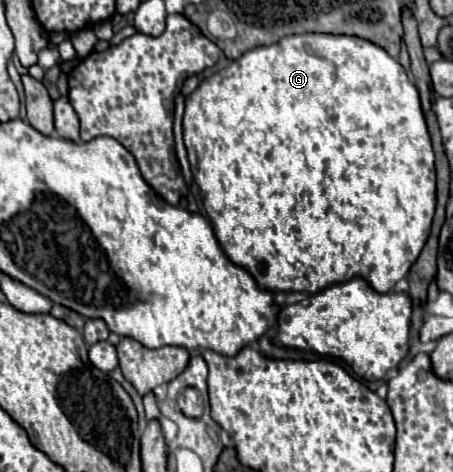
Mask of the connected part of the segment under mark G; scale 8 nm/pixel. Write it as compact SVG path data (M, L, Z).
M312 32L286 36L276 44L252 48L198 84L198 88L186 98L182 126L192 174L200 188L206 214L212 218L214 234L224 254L236 266L246 268L260 288L272 292L316 292L328 284L350 280L350 270L370 270L366 280L376 292L384 294L408 274L410 266L424 248L436 207L434 152L416 86L410 82L402 64L378 44L358 36Z

